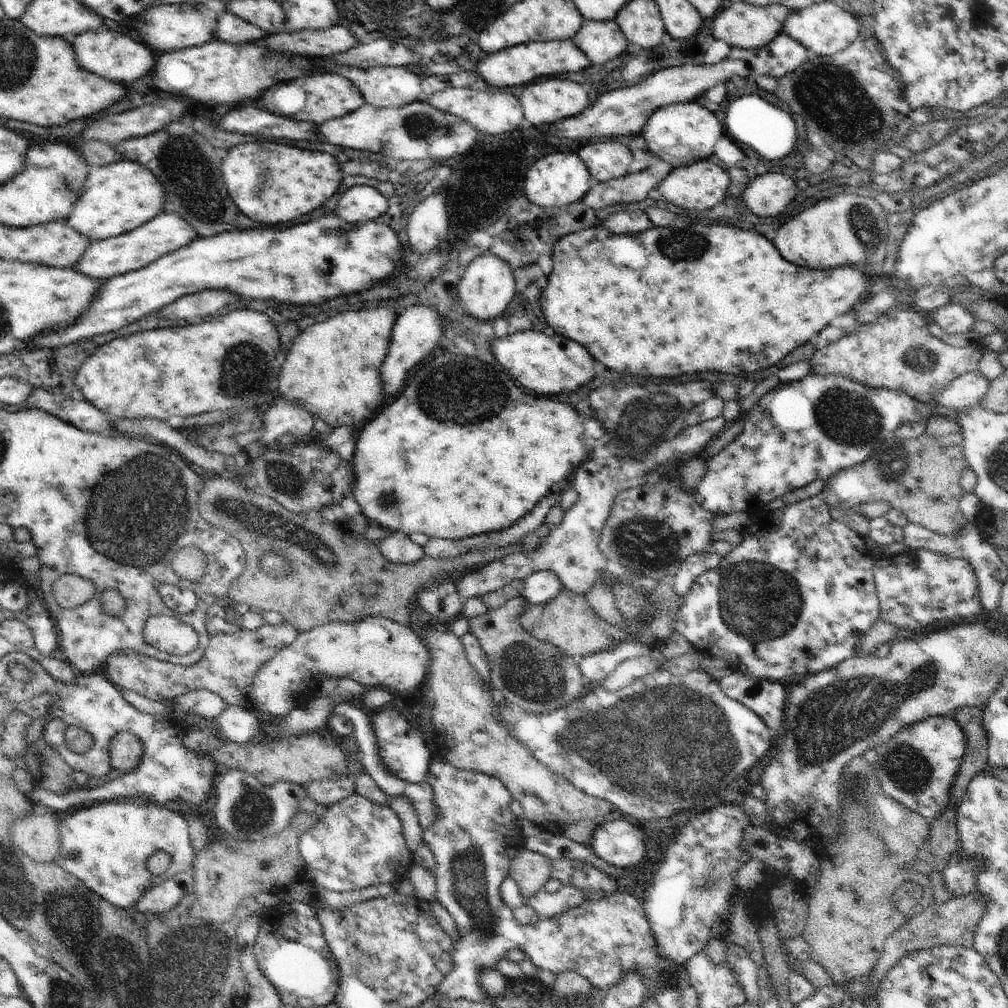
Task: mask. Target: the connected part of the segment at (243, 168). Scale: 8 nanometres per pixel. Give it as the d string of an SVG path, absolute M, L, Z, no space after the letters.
M250 140L234 145L222 159L224 182L242 214L264 224L284 224L323 207L340 188L340 163L328 153L309 151L271 140Z

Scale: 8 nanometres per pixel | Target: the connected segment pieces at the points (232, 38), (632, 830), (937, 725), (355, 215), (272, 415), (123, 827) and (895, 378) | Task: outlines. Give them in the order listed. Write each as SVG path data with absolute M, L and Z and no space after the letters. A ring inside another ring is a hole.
M223 11L217 18L215 38L218 41L241 45L255 40L261 41L268 35L270 34L267 34L266 30L247 23L230 11Z
M614 814L593 830L590 848L596 857L621 869L634 869L647 857L639 822Z
M933 716L901 728L889 741L876 749L878 762L873 765L875 776L881 784L882 791L888 796L933 822L940 818L951 804L951 790L961 771L967 746L966 735L956 720L950 717Z
M368 185L349 188L340 198L333 213L350 224L378 220L388 210L388 200Z
M280 396L270 408L265 408L262 417L266 430L258 441L266 449L275 450L278 447L276 440L284 434L294 434L304 441L314 433L312 414L297 403L286 401Z
M123 800L94 802L63 815L59 829L61 849L54 862L72 875L76 875L98 896L123 909L132 910L141 896L153 886L164 884L178 873L191 872L197 857L197 851L192 847L188 835L189 824L183 815L154 803L142 803L142 806L139 806L130 802L125 803ZM158 851L167 852L173 861L164 874L154 876L147 869L146 861Z
M899 306L897 308L891 308L886 311L875 323L867 324L863 326L861 330L855 335L846 335L845 337L840 338L838 341L833 342L821 349L816 350L815 354L811 358L810 362L813 364L812 372L819 375L844 375L845 377L850 377L852 380L858 381L863 385L871 386L872 388L887 388L888 390L899 390L907 392L913 397L922 398L928 395L937 395L941 393L947 386L960 375L969 373L970 371L978 370L979 360L982 358L982 354L976 349L976 345L971 345L967 347L957 348L952 345L947 344L946 342L938 339L936 336L932 335L928 331L927 323L930 318L925 313L920 313L915 310L910 312L907 306Z

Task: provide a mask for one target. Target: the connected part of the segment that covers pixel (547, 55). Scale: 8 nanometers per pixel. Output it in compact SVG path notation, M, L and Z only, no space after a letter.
M573 40L543 42L527 42L504 50L487 53L477 62L476 72L490 86L494 88L512 88L512 86L526 86L533 83L542 75L556 77L572 72L582 72L592 67L586 55L574 44Z

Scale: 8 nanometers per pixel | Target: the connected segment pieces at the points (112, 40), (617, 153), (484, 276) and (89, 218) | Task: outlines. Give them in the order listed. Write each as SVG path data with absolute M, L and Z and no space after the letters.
M105 27L96 31L88 31L77 36L73 42L76 60L80 67L88 72L98 74L107 79L126 84L146 76L157 61L157 53L145 48L140 42L120 31L109 30Z
M610 140L608 142L601 141L586 144L584 148L580 148L576 153L580 157L580 160L588 167L592 178L596 178L599 183L619 179L630 173L628 167L633 161L633 154L625 144L621 143L621 141Z
M492 253L475 258L466 269L458 285L459 297L463 302L464 312L482 322L494 322L496 318L505 317L510 306L514 304L519 293L514 290L513 270L509 264Z
M130 159L95 167L85 180L83 195L65 220L68 226L81 232L92 242L125 232L146 224L164 208L164 186L160 180L139 162Z

